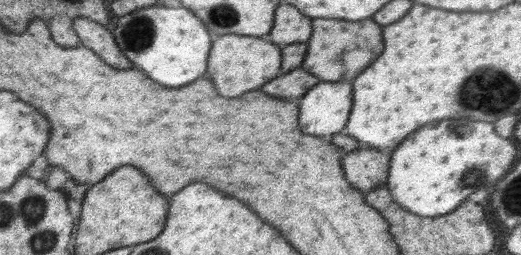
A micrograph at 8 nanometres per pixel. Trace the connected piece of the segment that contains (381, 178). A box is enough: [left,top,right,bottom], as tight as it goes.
[343,147,391,194]

